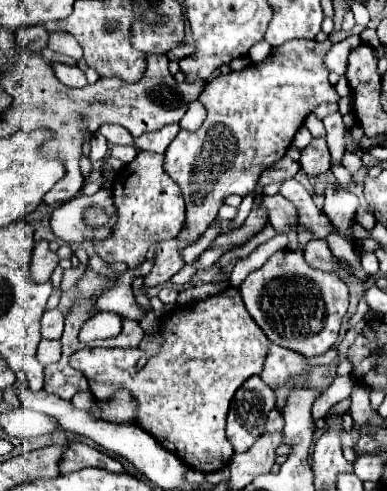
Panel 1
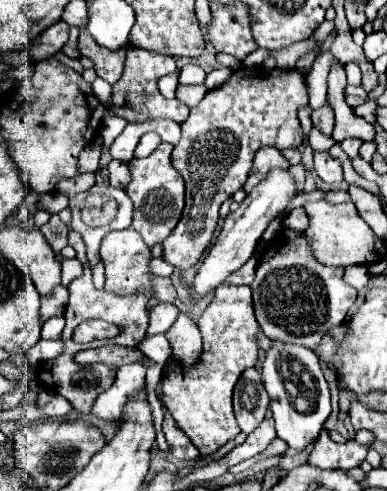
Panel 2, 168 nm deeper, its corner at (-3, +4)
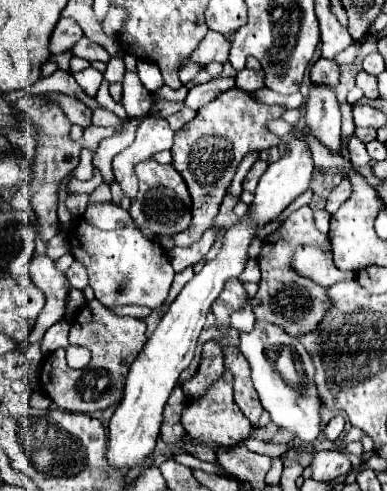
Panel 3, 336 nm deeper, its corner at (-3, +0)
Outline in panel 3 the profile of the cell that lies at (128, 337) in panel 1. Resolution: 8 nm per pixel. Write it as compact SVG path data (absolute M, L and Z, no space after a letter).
M91 300L77 314L69 332L69 344L85 346L93 352L89 366L83 370L69 368L65 360L65 348L59 348L45 358L49 362L41 370L39 386L53 400L57 408L67 412L95 412L95 410L103 410L107 406L119 404L123 398L129 364L141 352L145 342L147 342L147 336L145 336L143 320L115 316L99 300Z

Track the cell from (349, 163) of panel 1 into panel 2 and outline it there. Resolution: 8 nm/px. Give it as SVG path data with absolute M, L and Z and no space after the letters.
M347 138L347 140L343 140L343 142L341 142L341 148L343 148L343 152L345 152L349 158L353 158L353 156L357 156L357 154L359 154L361 144L363 144L363 140Z

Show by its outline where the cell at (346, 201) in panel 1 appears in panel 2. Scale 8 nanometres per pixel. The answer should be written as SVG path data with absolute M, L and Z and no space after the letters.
M315 152L315 170L317 170L319 178L327 184L343 182L341 164L337 160L333 160L327 152Z

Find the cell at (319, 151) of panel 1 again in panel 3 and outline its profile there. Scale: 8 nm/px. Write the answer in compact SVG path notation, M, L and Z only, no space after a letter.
M319 58L311 66L311 82L315 84L325 84L329 88L335 88L339 82L339 66L333 60Z

